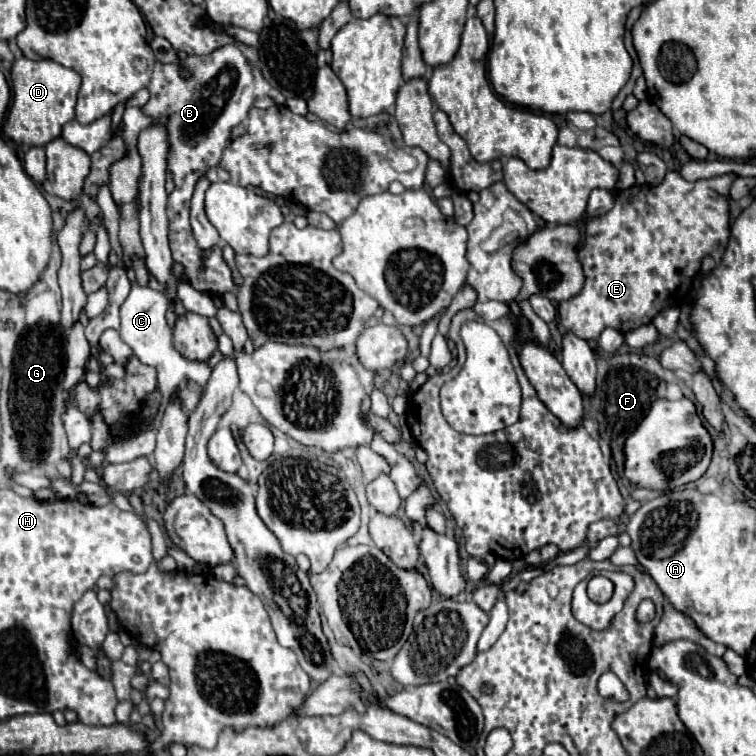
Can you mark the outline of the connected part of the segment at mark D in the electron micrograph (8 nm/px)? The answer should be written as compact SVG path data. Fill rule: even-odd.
M19 58L11 68L13 84L13 104L3 126L3 134L15 144L27 146L45 146L57 136L61 136L63 124L75 118L77 92L81 88L81 76L53 60L29 60Z

